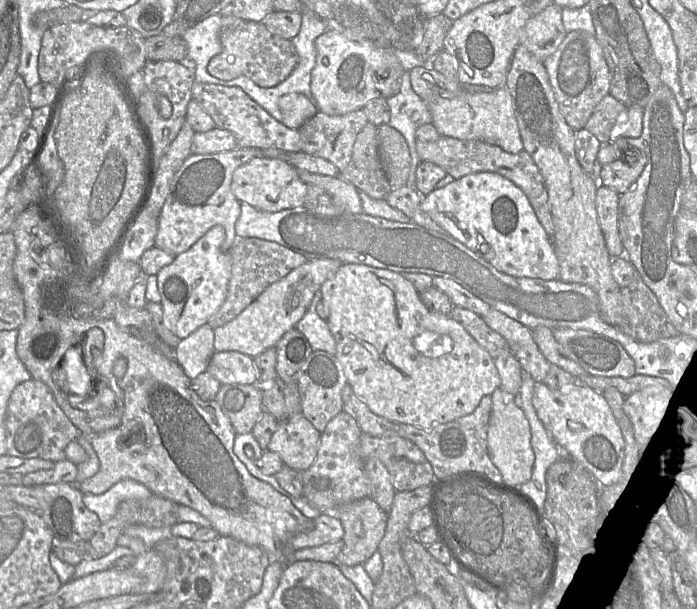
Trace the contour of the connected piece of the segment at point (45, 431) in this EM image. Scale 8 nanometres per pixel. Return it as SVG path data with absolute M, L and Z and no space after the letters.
M33 378L14 388L8 401L5 426L6 453L19 458L61 461L66 459L67 445L79 436L79 430L58 406L48 386Z

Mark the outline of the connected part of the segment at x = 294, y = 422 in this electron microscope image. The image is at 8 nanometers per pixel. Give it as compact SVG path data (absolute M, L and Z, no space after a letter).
M298 412L278 422L267 448L277 453L284 465L302 472L315 461L320 437L321 433Z

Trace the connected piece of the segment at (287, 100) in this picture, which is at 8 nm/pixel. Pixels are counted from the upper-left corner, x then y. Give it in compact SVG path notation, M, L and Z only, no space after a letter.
M289 93L278 100L278 107L282 114L282 123L290 129L299 129L317 110L313 101L300 93Z

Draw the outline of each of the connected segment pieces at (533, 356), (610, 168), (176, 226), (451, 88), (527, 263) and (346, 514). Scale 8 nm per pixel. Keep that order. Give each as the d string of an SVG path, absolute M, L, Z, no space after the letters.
M495 309L481 317L492 330L505 338L523 371L526 371L536 383L544 382L551 363L534 342L532 330Z
M642 153L641 158L636 163L625 163L623 160L616 159L605 164L600 172L601 184L622 195L634 186L646 162L647 159Z
M239 147L212 154L190 154L173 177L158 216L154 246L177 256L189 249L210 228L220 225L225 231L220 250L228 252L237 238L235 222L241 212L240 202L231 191L232 175L236 168L260 156L263 155L259 149Z
M432 65L415 67L409 71L409 74L412 89L427 106L432 118L431 123L440 136L485 142L511 154L524 149L512 98L505 86L489 92L468 88L460 84L457 79L448 79L433 69Z
M479 172L455 179L424 196L420 207L448 235L499 272L517 278L559 280L560 266L552 241L524 192L502 175Z
M369 497L338 507L333 513L340 519L344 529L342 538L344 545L333 563L336 566L363 565L378 550L378 545L385 534L388 514Z

